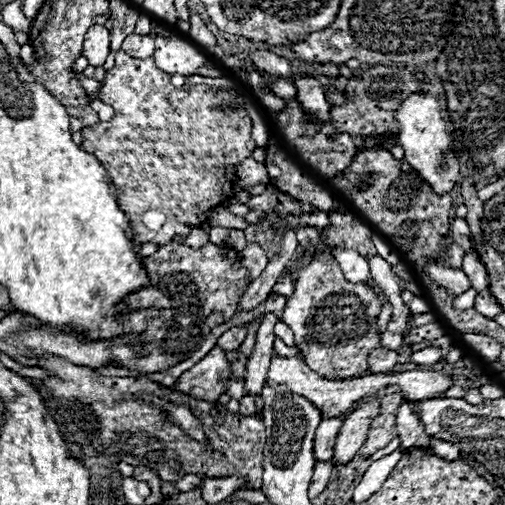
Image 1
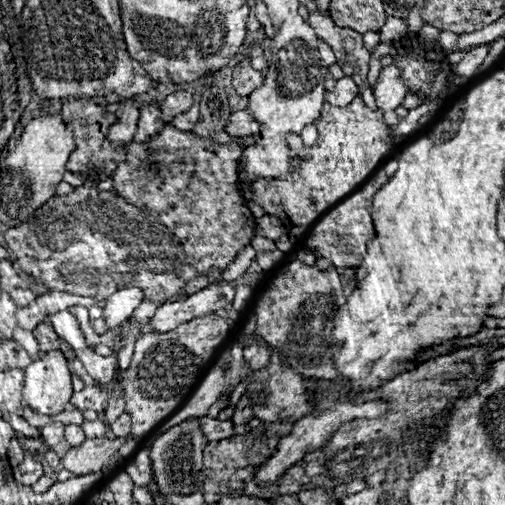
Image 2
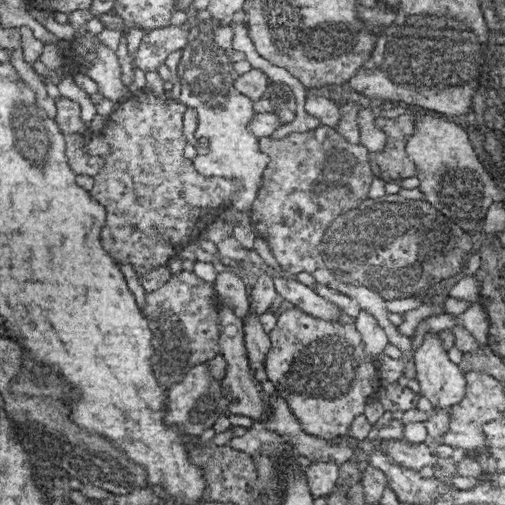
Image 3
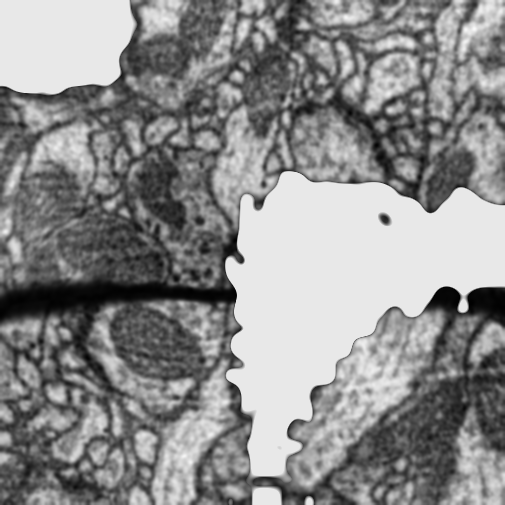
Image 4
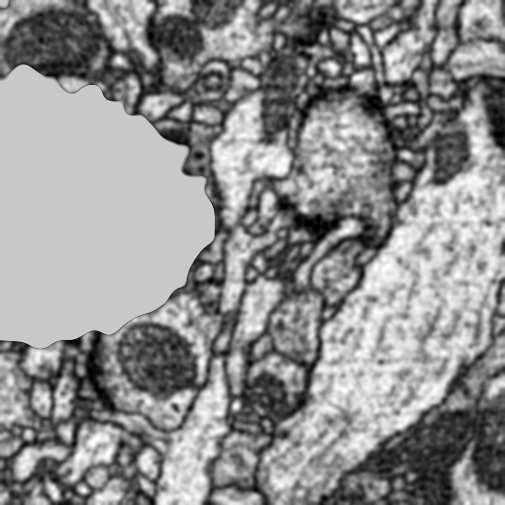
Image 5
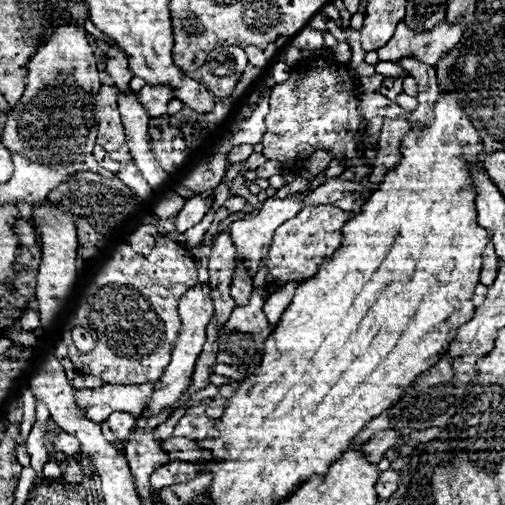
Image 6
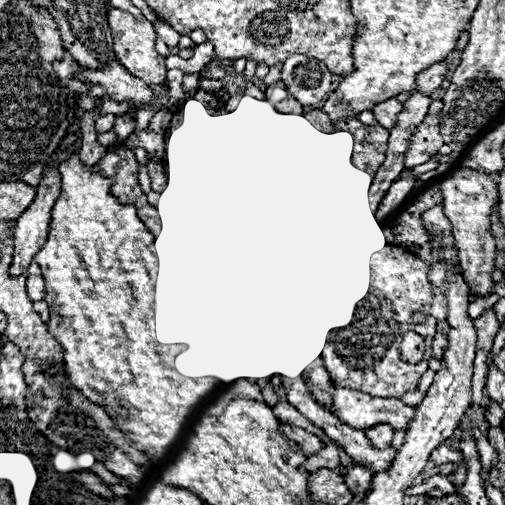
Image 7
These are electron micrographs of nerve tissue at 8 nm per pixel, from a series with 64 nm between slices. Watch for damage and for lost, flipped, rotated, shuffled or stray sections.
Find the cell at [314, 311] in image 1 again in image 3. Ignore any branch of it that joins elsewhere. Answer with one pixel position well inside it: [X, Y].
[318, 367]

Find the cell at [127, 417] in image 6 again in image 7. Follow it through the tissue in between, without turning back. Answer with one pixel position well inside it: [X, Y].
[381, 436]

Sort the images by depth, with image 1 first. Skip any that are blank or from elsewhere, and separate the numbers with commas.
1, 2, 3, 4, 5, 6, 7

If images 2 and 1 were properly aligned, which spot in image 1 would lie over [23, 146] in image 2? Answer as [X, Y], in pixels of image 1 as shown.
[439, 112]

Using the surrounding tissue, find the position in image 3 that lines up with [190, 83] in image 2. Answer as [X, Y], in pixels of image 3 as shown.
[306, 85]

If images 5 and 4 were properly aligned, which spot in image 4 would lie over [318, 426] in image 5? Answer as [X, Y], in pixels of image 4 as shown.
[328, 405]

